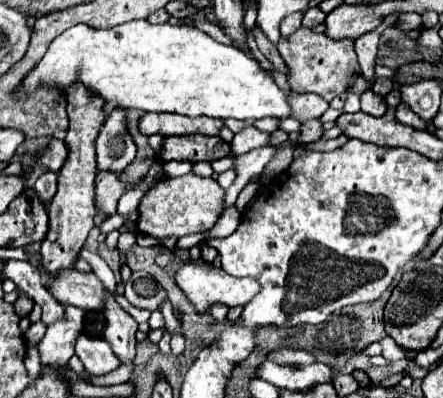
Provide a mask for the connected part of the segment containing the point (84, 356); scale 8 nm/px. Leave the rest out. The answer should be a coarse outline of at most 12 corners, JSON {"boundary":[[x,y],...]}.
{"boundary":[[80,335],[76,357],[92,375],[122,365],[104,339]]}

